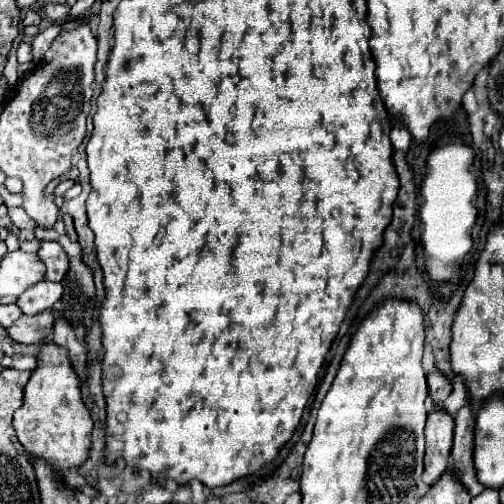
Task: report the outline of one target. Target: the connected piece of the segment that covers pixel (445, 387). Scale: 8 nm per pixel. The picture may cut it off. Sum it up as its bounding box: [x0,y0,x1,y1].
[427,368,451,406]

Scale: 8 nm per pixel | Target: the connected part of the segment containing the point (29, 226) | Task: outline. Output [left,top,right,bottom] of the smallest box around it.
[8,207,36,230]

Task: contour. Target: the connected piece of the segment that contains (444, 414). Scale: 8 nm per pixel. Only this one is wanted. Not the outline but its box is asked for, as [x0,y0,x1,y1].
[423,408,455,484]

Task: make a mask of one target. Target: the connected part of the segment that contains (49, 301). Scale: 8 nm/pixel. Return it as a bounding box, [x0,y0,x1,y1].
[17,280,63,314]

